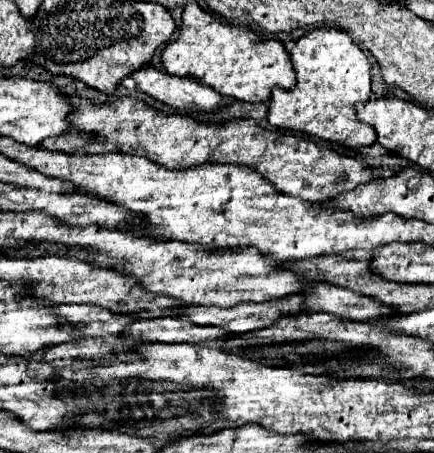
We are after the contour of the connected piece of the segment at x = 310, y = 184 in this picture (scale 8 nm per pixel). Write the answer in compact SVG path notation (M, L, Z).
M121 97L103 105L79 105L67 115L69 129L59 137L49 137L41 147L65 153L129 153L143 155L165 169L187 169L203 163L245 165L259 171L283 195L299 197L311 203L323 203L343 191L355 189L357 183L373 179L371 167L351 157L337 155L291 133L277 133L259 127L253 119L239 119L227 125L199 123L187 115L161 113L143 101Z

